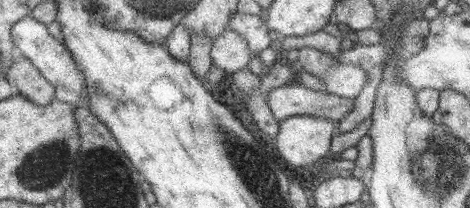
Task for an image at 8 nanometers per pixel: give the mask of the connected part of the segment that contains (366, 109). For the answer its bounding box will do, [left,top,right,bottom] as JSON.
[338,68,382,135]

